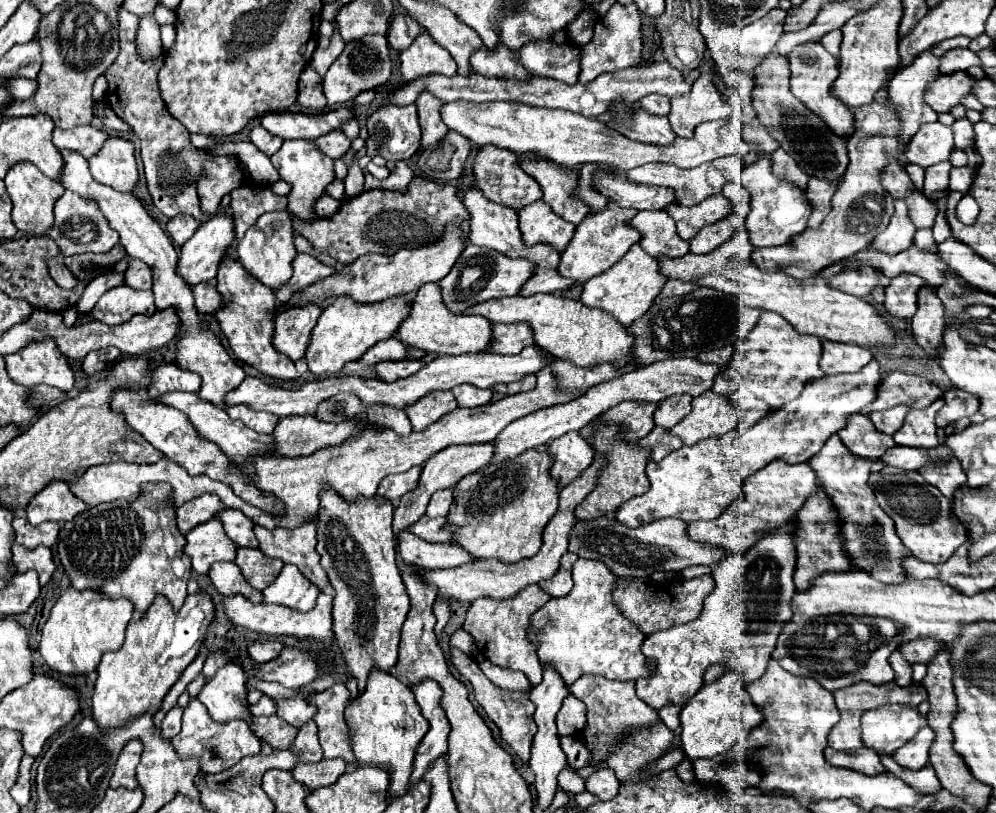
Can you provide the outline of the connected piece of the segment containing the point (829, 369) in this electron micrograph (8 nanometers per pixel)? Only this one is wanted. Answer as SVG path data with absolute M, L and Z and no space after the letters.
M822 341L824 353L820 359L820 369L826 375L838 375L838 373L856 373L864 365L870 363L872 355L866 347L860 345L840 345L834 341Z

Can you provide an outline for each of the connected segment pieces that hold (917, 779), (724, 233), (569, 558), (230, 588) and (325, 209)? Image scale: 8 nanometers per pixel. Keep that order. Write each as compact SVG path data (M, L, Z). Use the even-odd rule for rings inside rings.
M880 755L880 757L882 757L884 767L890 773L894 773L896 777L900 777L904 783L912 785L914 789L920 789L920 793L930 795L930 793L938 793L942 789L942 785L940 785L940 781L938 781L938 777L936 777L936 773L934 773L932 767L924 767L922 771L910 771L910 769L904 769L898 763L894 763L890 755Z
M730 213L728 217L702 227L692 239L690 239L690 253L702 255L714 251L718 245L728 241L740 227L744 227L744 217L738 213Z
M564 553L564 557L560 559L558 573L548 581L540 581L538 585L552 597L566 597L566 593L570 593L572 589L572 565L576 559L576 553Z
M216 563L216 565L212 565L212 569L210 569L208 575L210 575L214 587L222 595L226 595L226 597L244 595L252 603L262 603L262 593L258 589L252 589L246 583L246 579L242 577L240 569L234 563Z
M322 195L314 203L314 213L316 217L332 217L338 211L338 207L340 207L340 201L332 199L330 195Z

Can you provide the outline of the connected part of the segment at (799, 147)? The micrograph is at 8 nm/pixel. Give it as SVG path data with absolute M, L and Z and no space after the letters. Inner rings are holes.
M778 55L766 57L756 69L756 89L752 93L752 107L758 113L758 121L766 127L766 131L780 143L786 153L792 153L794 161L808 173L810 177L824 177L828 181L840 183L844 177L844 169L848 167L846 155L846 141L834 135L824 121L806 109L792 93L790 93L790 69L788 61Z

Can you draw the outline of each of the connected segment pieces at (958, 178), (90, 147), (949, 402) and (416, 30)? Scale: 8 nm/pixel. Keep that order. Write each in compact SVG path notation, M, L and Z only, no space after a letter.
M960 167L960 169L952 169L950 171L950 191L960 191L960 193L966 193L968 187L972 185L974 181L974 171L968 169L968 167Z
M80 125L72 129L54 129L52 141L58 149L82 153L82 157L88 159L102 149L106 139L108 139L108 133L104 129L96 129L92 125L84 125L84 127Z
M960 389L944 391L942 399L944 399L944 407L936 415L936 425L942 429L952 425L954 421L958 421L962 417L974 415L980 409L980 403L976 401L976 397L960 391Z
M396 15L392 19L392 23L390 23L388 33L386 33L388 47L392 51L400 53L408 45L412 45L412 41L416 39L416 35L420 35L420 33L422 33L422 27L410 15Z

